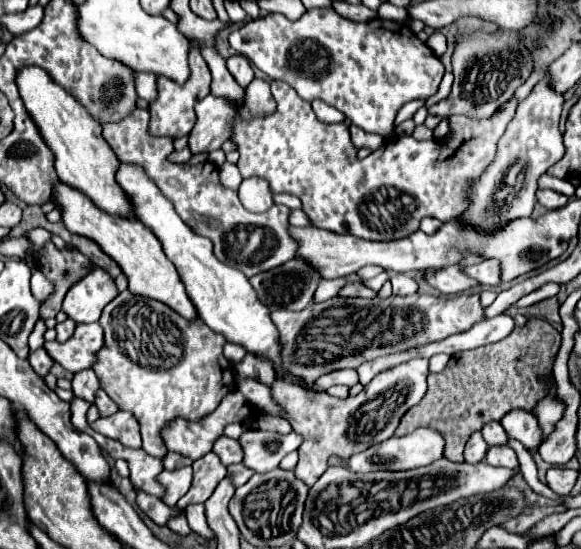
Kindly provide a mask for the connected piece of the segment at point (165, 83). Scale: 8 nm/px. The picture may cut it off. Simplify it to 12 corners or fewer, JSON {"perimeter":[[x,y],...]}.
{"perimeter":[[189,49],[183,85],[157,77],[151,135],[179,139],[195,125],[195,103],[209,95],[211,71]]}

